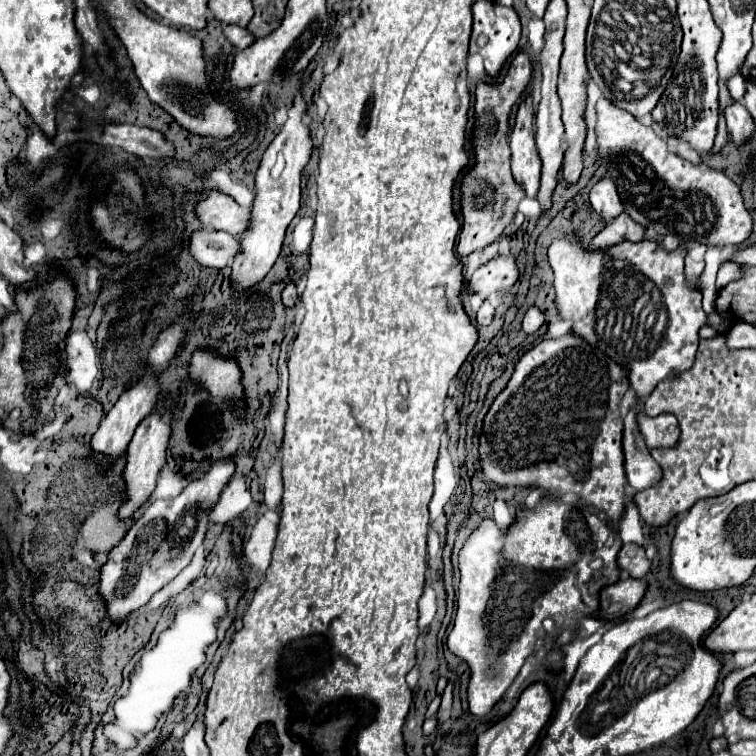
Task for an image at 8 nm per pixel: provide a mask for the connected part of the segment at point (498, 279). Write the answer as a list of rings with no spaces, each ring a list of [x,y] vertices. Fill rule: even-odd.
[[[512,255],[496,257],[474,271],[472,279],[468,281],[468,291],[472,295],[480,295],[486,299],[492,293],[508,291],[518,281],[518,267]]]

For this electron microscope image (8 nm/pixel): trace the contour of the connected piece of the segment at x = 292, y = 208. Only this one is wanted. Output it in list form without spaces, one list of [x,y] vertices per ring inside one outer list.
[[[298,95],[294,101],[294,107],[288,111],[288,119],[282,131],[276,135],[276,139],[270,143],[270,147],[266,149],[262,157],[260,169],[256,173],[256,197],[252,205],[252,215],[250,215],[246,231],[240,233],[240,239],[238,239],[240,251],[232,263],[232,287],[236,293],[264,279],[264,275],[270,271],[270,267],[280,255],[284,231],[288,223],[294,219],[294,215],[300,209],[300,177],[312,151],[310,131],[302,123],[304,113],[306,113],[306,103]]]

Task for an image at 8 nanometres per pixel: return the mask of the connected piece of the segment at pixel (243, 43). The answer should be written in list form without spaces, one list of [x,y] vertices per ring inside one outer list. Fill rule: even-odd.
[[[230,25],[230,27],[224,27],[222,29],[224,31],[224,37],[236,47],[236,49],[246,49],[254,39],[252,39],[252,35],[246,31],[246,29],[242,29],[242,27],[236,27],[236,25]]]

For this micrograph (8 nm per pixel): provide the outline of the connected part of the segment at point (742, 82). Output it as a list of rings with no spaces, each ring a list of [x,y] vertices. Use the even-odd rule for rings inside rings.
[[[734,75],[734,77],[728,81],[728,91],[730,91],[730,95],[732,95],[738,103],[744,101],[744,93],[746,93],[744,89],[746,89],[746,79],[744,79],[744,77]]]

